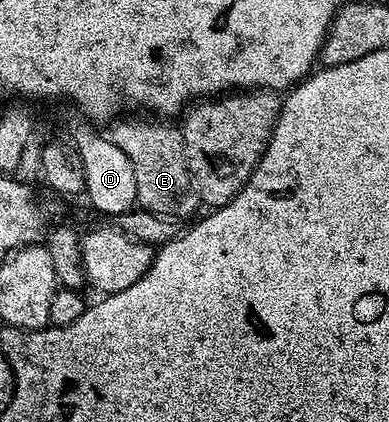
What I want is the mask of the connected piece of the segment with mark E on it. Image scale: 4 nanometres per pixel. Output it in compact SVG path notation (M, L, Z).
M122 116L109 127L108 137L112 144L116 144L128 156L132 164L137 205L165 218L189 219L199 213L198 193L188 172L181 129L177 125L169 126L166 122L169 121L154 116Z

